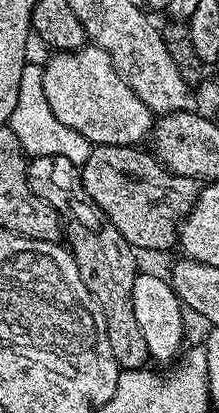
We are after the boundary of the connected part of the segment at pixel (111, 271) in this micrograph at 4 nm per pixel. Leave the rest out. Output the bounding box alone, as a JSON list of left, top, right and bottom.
[71,223,150,370]

